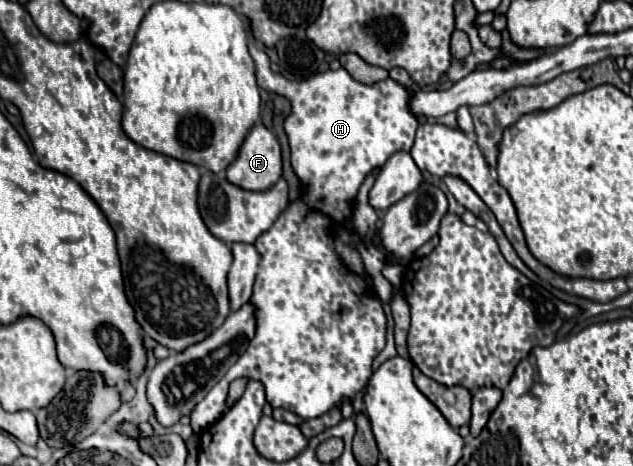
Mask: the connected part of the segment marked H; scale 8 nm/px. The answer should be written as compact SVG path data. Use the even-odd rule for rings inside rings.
M246 19L248 47L256 63L256 79L260 89L268 89L274 95L282 95L292 103L292 113L284 121L284 131L290 143L290 159L294 173L302 183L302 197L288 205L288 209L274 221L270 231L256 239L256 249L262 255L260 271L256 275L252 303L258 307L256 337L250 341L246 353L228 369L224 379L212 387L212 391L196 403L190 415L190 427L200 433L222 417L226 407L226 393L230 381L248 377L262 381L266 397L272 407L282 407L296 413L302 419L320 417L334 405L340 405L344 397L354 399L356 393L368 385L372 375L372 361L386 345L386 315L380 299L370 293L372 279L366 275L362 257L354 249L360 241L354 225L354 199L364 177L374 169L382 167L386 159L396 151L410 151L418 119L408 111L408 93L396 81L386 79L374 85L364 85L352 79L344 69L324 71L306 81L290 81L270 69L268 55L256 47L256 39Z

